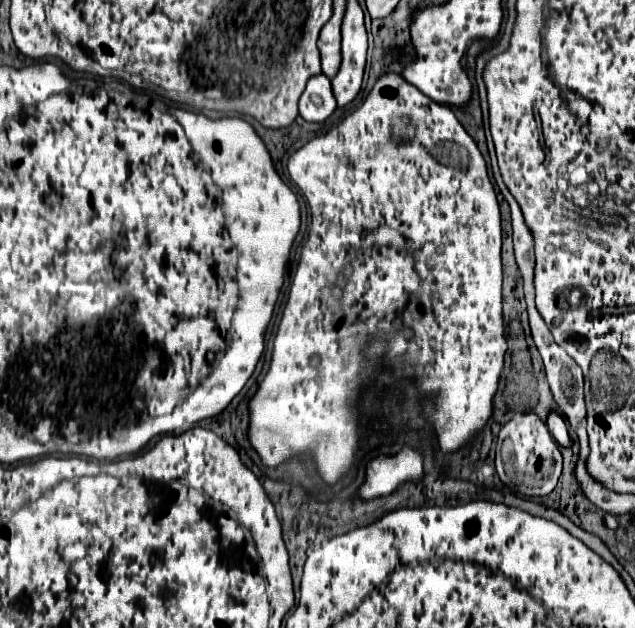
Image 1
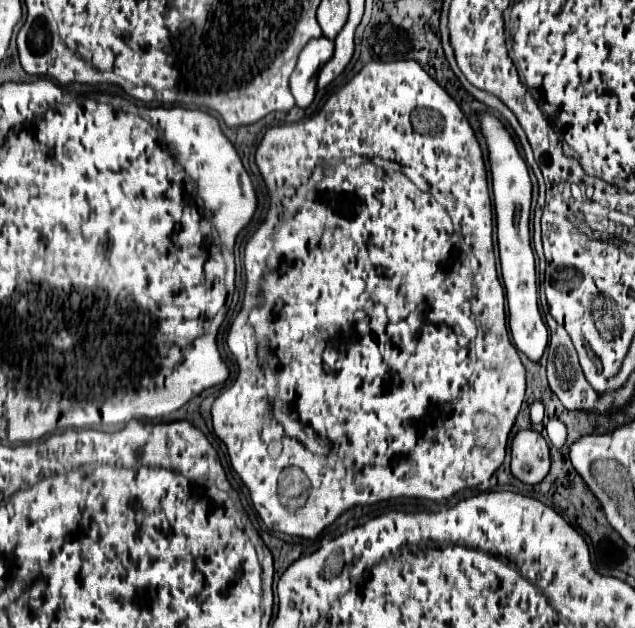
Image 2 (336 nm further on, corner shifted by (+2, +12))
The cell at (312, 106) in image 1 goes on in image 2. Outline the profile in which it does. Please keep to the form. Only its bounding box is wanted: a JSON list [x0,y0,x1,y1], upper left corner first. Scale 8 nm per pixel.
[290,36,334,108]

